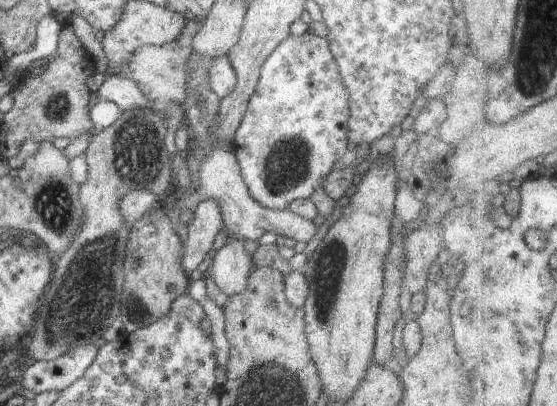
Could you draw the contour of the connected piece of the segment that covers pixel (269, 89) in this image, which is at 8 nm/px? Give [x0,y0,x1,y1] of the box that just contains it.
[233,32,349,210]

